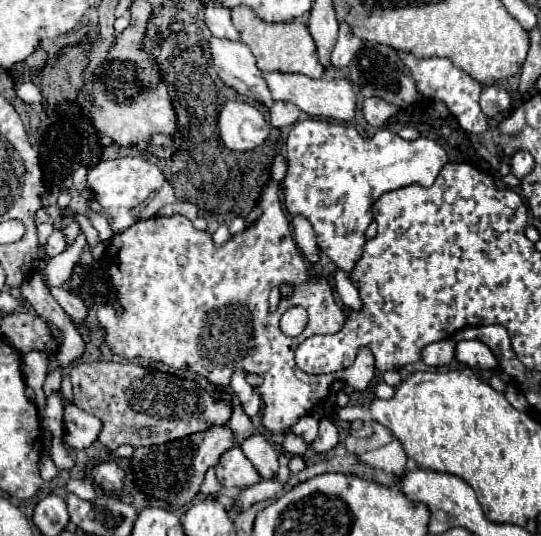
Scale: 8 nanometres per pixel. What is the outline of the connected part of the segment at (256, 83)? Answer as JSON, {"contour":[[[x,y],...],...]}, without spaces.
{"contour":[[[210,37],[206,53],[210,55],[212,67],[226,85],[234,87],[238,93],[254,99],[256,103],[266,107],[272,105],[272,95],[256,67],[256,59],[242,41]]]}

